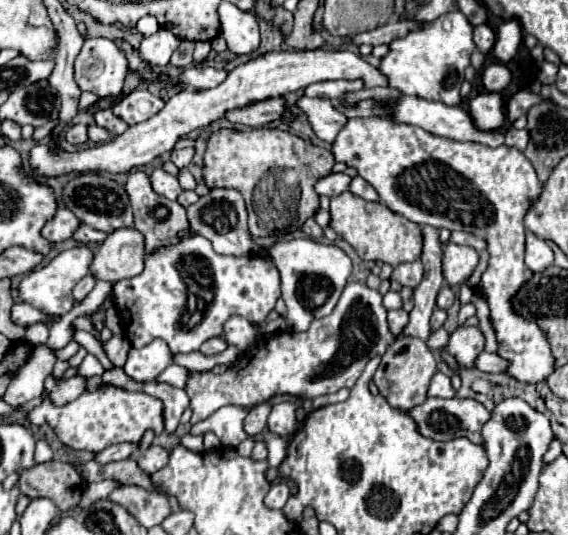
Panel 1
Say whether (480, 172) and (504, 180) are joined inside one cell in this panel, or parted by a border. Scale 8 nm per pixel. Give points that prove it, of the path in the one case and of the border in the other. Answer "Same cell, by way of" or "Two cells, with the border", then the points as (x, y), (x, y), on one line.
Same cell, by way of (491, 183)

